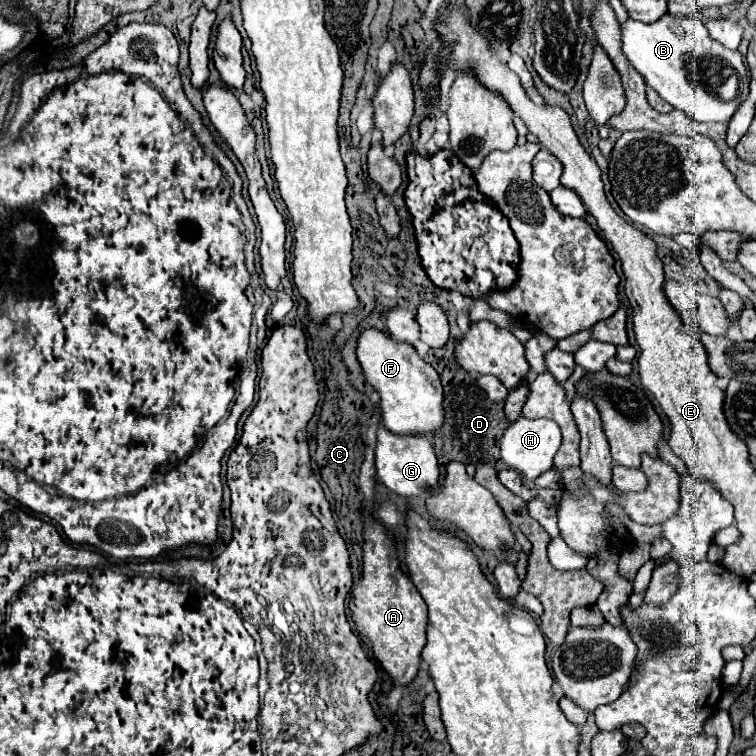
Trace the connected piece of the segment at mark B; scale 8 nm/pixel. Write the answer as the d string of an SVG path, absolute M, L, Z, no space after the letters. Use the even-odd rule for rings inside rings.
M666 13L656 23L642 23L636 19L626 19L626 23L620 23L622 31L622 53L628 59L628 63L640 71L640 75L646 81L646 87L652 87L664 101L668 101L674 109L680 109L688 115L692 115L696 121L730 121L738 105L748 95L748 73L746 65L742 61L740 51L726 49L718 41L714 41L704 23L698 17L674 17ZM692 57L716 57L726 67L736 69L738 77L738 89L732 99L722 99L714 93L712 85L704 83L698 75L692 73L688 67L688 61Z

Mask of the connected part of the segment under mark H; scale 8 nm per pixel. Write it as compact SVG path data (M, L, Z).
M520 415L502 433L500 457L510 469L516 469L526 479L534 481L538 475L542 475L544 471L552 469L552 459L554 459L554 455L556 455L556 451L560 447L560 441L562 441L560 427L556 427L554 421L548 421L548 419L526 419L526 417Z

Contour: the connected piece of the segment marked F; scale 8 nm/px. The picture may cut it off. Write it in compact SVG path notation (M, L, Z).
M376 329L362 331L358 339L358 361L366 381L380 393L384 427L396 435L430 435L444 425L444 395L440 375L416 353L414 347L390 339Z

